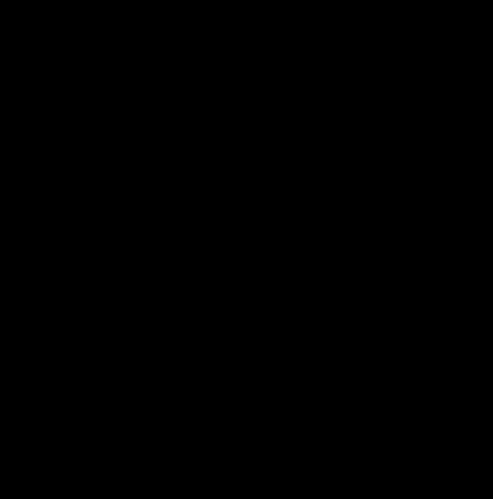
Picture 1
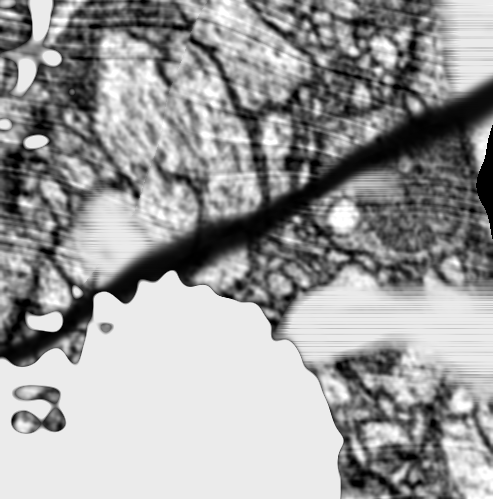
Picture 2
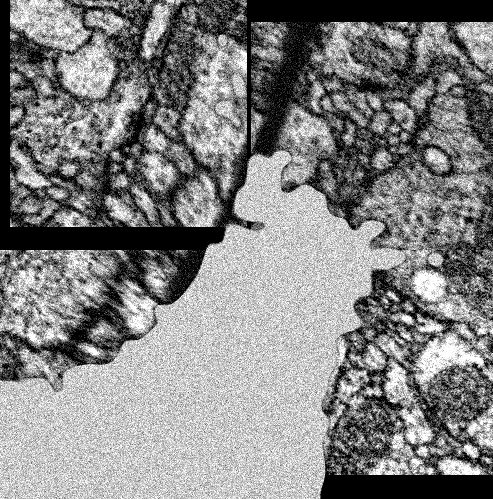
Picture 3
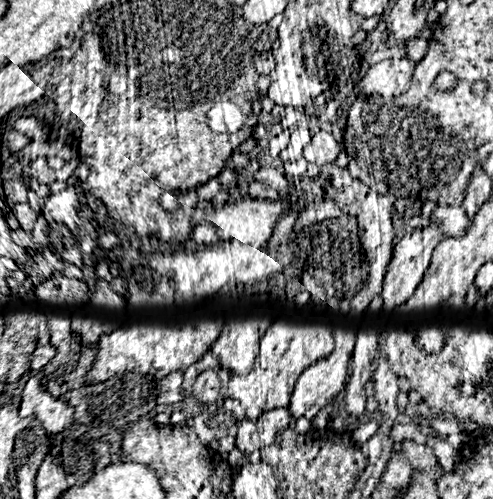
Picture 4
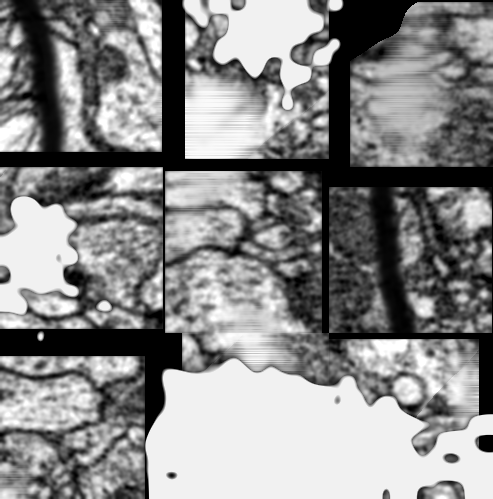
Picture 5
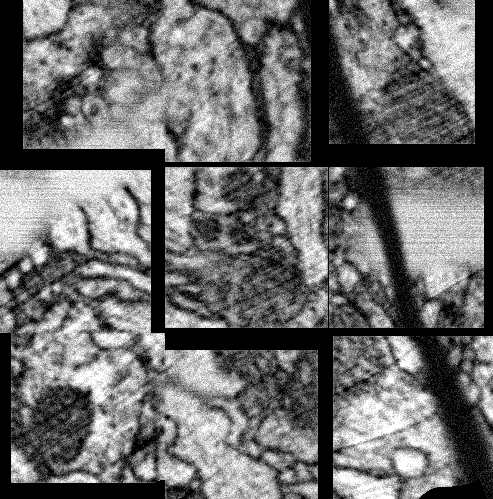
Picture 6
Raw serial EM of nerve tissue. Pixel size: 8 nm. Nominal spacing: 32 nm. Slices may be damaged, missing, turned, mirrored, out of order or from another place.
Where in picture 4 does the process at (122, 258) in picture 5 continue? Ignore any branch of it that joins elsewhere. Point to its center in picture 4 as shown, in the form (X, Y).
(313, 475)

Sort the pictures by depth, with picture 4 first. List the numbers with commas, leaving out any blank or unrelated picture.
4, 5, 6, 2, 3

